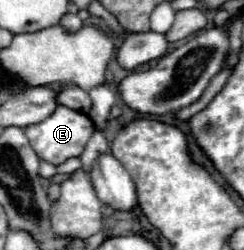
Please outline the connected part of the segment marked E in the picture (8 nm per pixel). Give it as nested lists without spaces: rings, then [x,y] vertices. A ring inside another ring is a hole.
[[[58,105],[50,117],[46,117],[44,121],[40,121],[36,125],[28,125],[24,129],[24,133],[26,133],[26,137],[30,137],[30,145],[34,145],[34,151],[38,153],[38,157],[42,161],[48,161],[52,165],[60,165],[66,159],[82,155],[90,135],[94,133],[94,123],[90,121],[90,117],[86,113]]]

